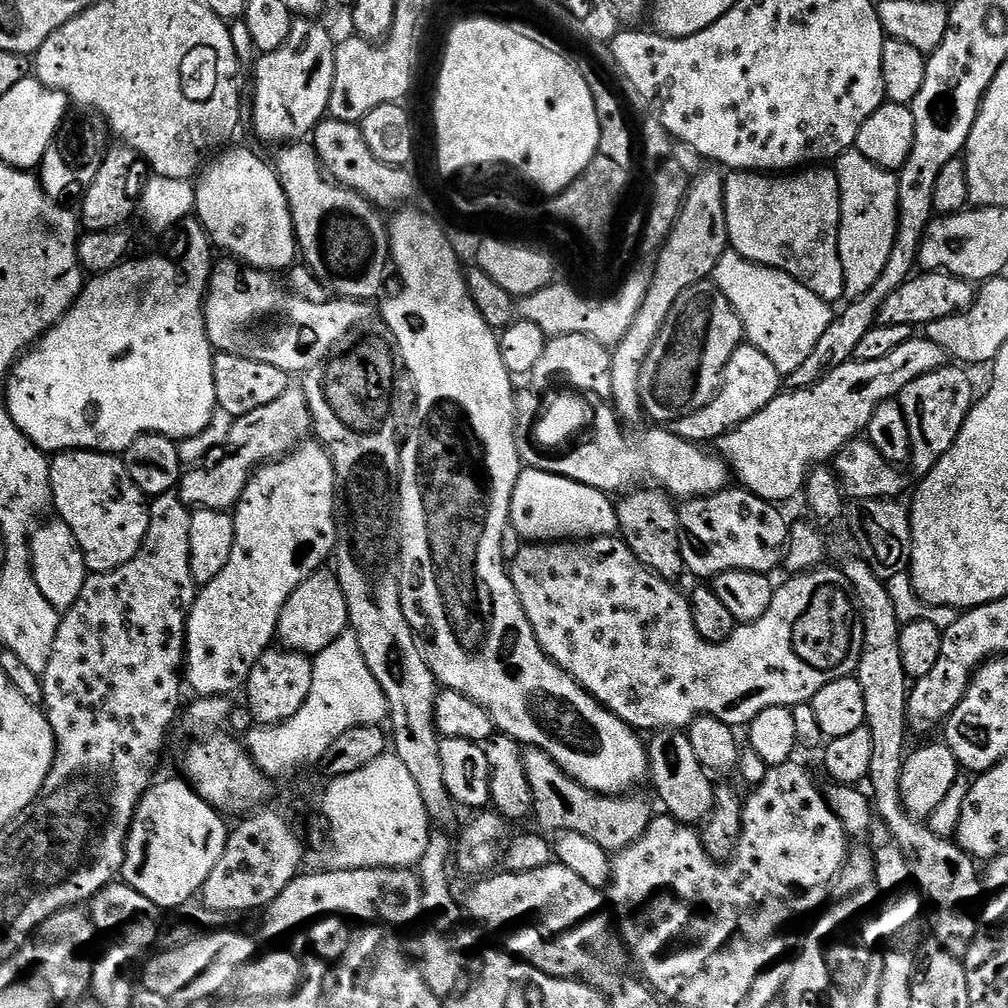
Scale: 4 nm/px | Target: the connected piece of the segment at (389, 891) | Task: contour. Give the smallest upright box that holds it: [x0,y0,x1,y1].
[260,868,422,941]

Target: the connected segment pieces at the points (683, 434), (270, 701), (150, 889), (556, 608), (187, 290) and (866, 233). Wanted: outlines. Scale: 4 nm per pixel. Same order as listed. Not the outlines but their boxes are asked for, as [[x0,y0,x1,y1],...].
[[670,342,781,445],[246,646,314,725],[123,779,230,910],[510,535,864,730],[3,218,217,454],[834,152,898,297]]

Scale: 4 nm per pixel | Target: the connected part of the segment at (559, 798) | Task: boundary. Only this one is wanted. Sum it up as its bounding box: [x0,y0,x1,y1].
[523,746,654,854]

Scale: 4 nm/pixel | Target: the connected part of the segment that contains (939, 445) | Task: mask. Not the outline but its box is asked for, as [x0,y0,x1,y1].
[898,366,974,474]

